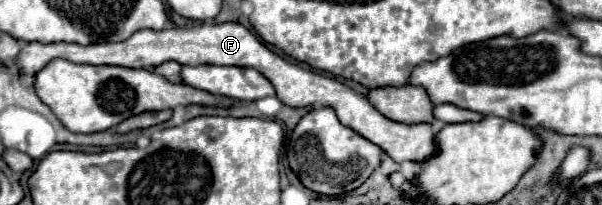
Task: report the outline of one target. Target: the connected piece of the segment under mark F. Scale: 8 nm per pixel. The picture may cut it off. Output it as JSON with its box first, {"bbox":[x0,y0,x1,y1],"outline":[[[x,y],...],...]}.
{"bbox":[17,22,437,162],"outline":[[[225,22],[225,24],[197,24],[195,28],[177,28],[169,26],[163,30],[139,30],[133,36],[129,36],[123,42],[105,42],[105,44],[39,44],[31,42],[17,60],[17,68],[21,74],[35,76],[47,62],[53,58],[65,58],[69,62],[77,64],[113,64],[113,66],[127,66],[127,68],[155,68],[167,60],[175,60],[179,64],[219,64],[219,66],[249,66],[265,74],[269,82],[273,82],[277,90],[277,98],[293,108],[303,106],[333,106],[339,120],[353,128],[357,134],[365,136],[373,144],[381,146],[395,162],[425,162],[437,154],[437,132],[433,124],[421,122],[421,124],[403,124],[393,122],[385,118],[379,110],[371,106],[371,102],[363,96],[353,92],[349,86],[321,76],[317,72],[305,70],[297,64],[287,62],[279,54],[271,52],[259,38],[255,38],[245,26],[237,22]]]}

